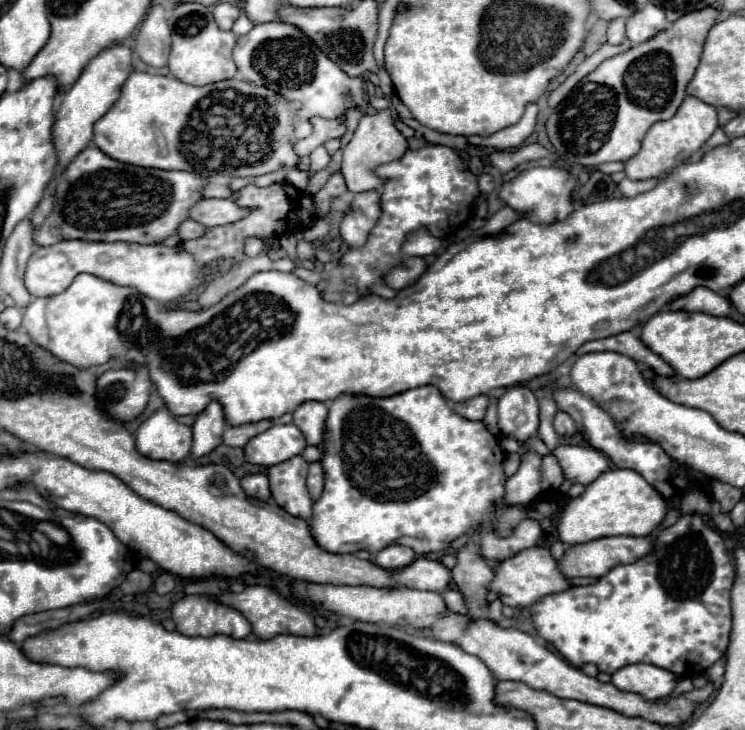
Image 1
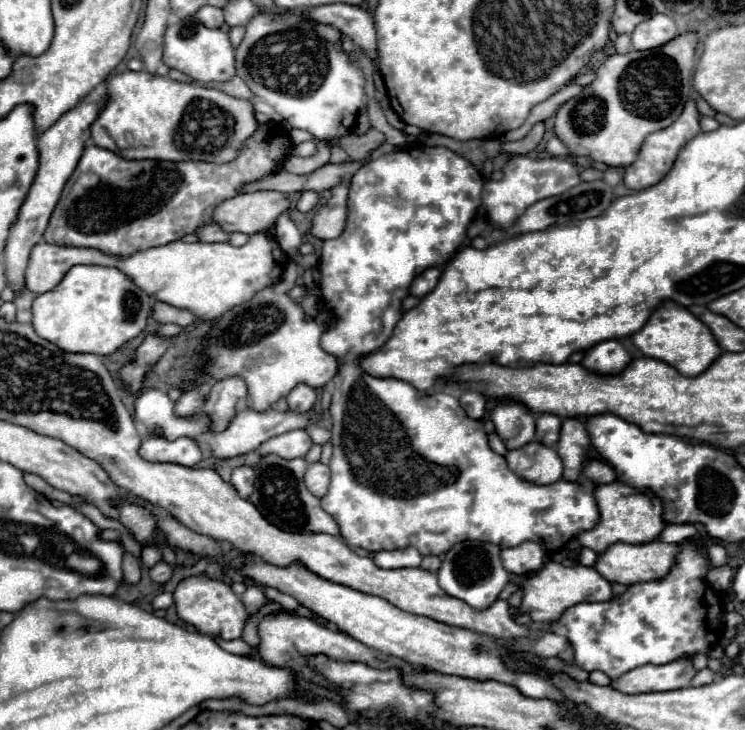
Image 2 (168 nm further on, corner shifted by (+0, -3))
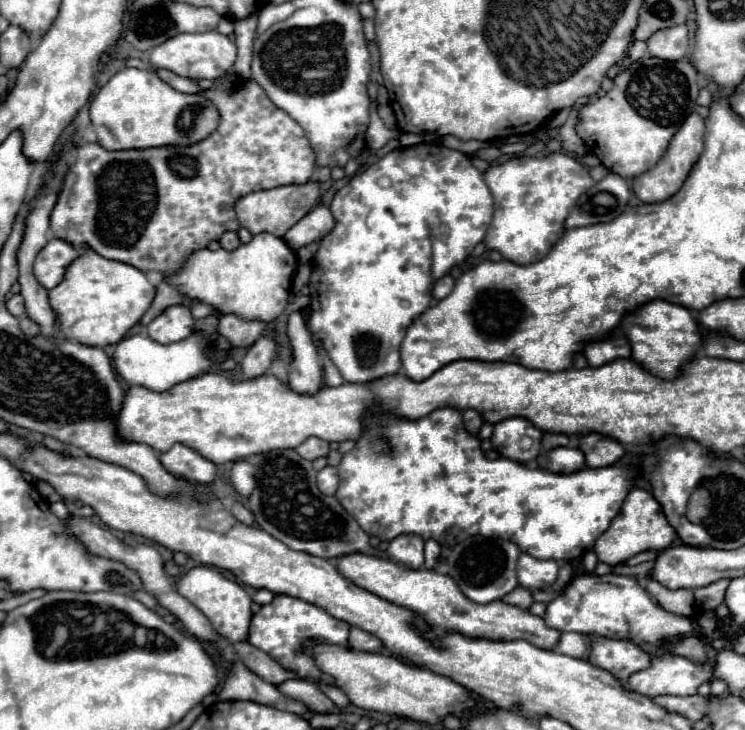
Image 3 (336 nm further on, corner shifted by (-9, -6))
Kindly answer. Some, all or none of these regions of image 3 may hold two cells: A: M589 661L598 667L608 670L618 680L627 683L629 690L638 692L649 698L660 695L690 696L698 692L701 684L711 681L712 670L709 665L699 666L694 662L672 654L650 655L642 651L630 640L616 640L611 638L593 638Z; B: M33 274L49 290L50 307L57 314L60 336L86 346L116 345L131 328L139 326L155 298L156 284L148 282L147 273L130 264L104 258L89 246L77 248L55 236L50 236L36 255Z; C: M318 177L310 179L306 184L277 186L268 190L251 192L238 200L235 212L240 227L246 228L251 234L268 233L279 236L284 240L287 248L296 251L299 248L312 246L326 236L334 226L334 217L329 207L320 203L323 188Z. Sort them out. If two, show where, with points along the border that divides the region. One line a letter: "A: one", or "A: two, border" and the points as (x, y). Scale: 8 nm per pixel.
A: two, border (652, 656), (649, 663), (644, 668), (634, 671), (627, 678), (626, 682)
B: two, border (80, 248), (78, 254), (65, 268), (62, 278), (49, 290)
C: two, border (319, 202), (300, 219), (281, 237)

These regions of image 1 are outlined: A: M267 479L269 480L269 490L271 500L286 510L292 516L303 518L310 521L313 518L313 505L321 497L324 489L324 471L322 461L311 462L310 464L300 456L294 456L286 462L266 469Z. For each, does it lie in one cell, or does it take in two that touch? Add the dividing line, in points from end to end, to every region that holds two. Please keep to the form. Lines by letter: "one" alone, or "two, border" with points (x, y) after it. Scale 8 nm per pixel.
A: two, border (309, 464), (305, 484), (308, 494), (313, 501)

